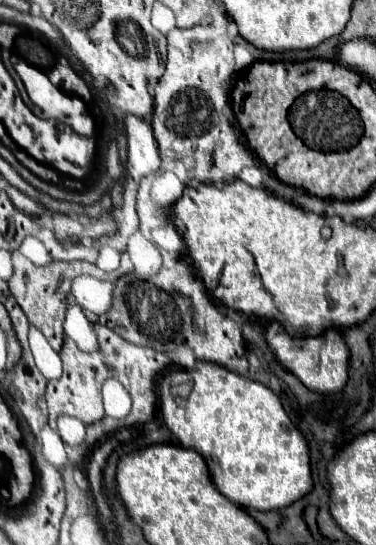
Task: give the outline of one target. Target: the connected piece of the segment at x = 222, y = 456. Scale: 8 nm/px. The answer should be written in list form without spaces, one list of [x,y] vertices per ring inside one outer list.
[[[197,362],[191,370],[171,370],[161,378],[157,386],[157,408],[177,444],[191,448],[205,458],[211,482],[233,504],[267,512],[289,506],[311,492],[313,482],[307,442],[285,414],[279,398],[267,386],[241,378],[217,364]]]

